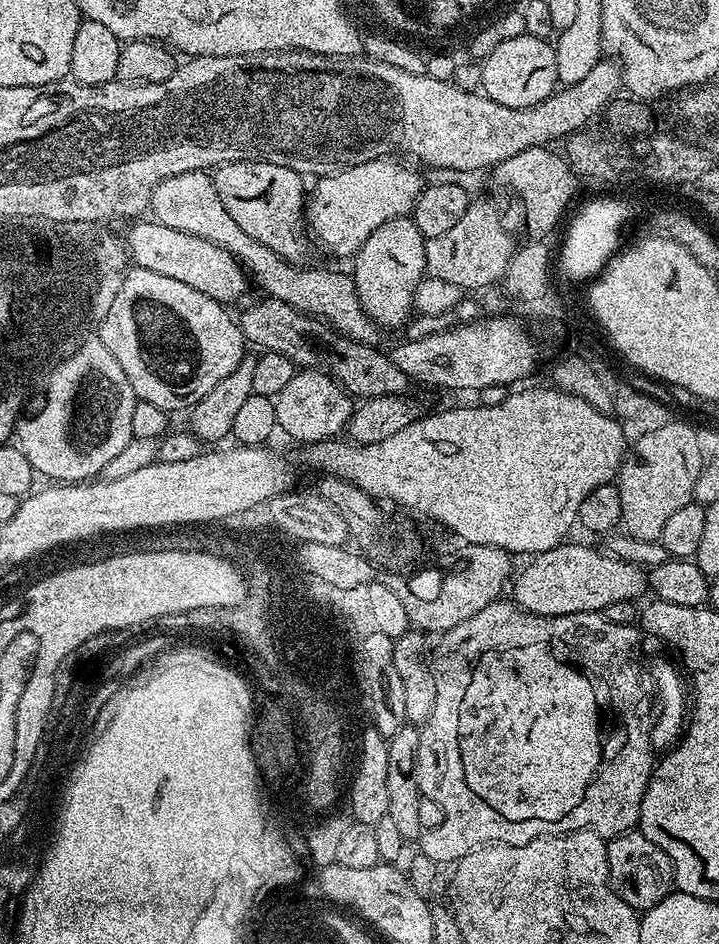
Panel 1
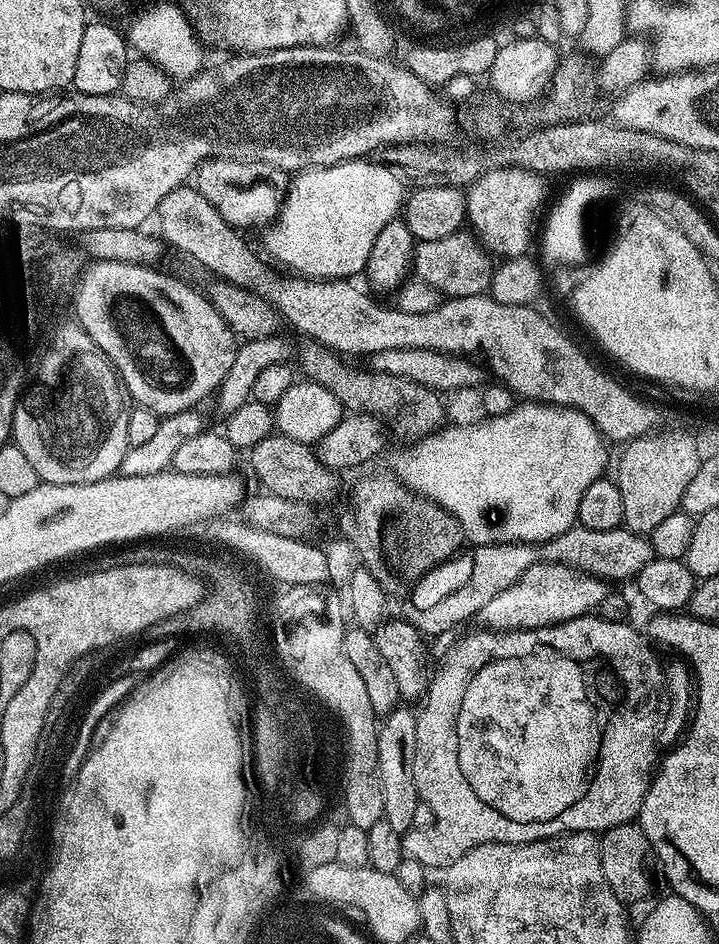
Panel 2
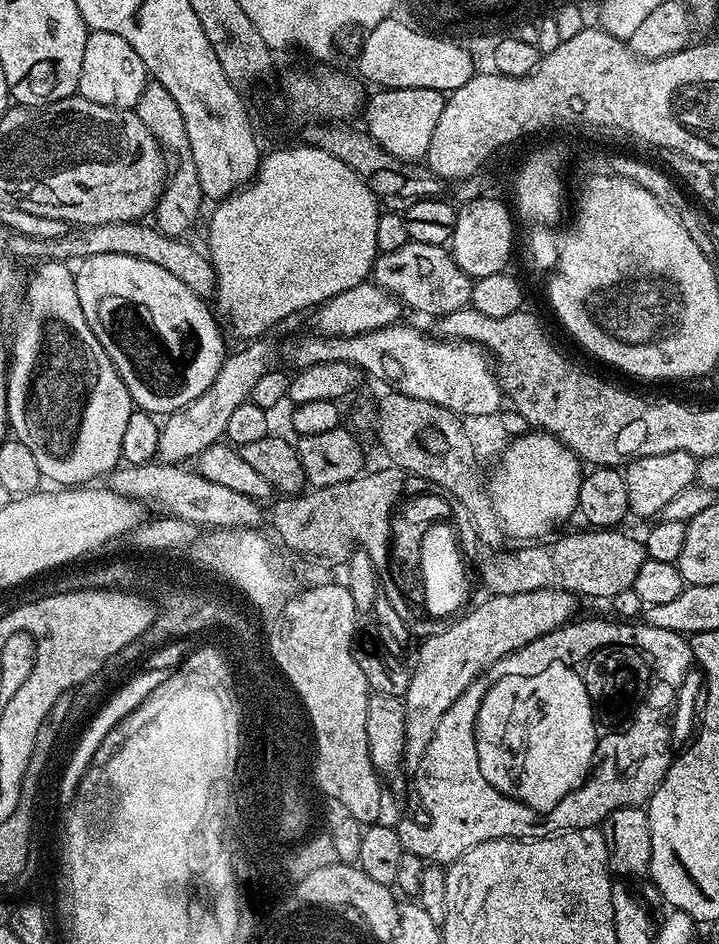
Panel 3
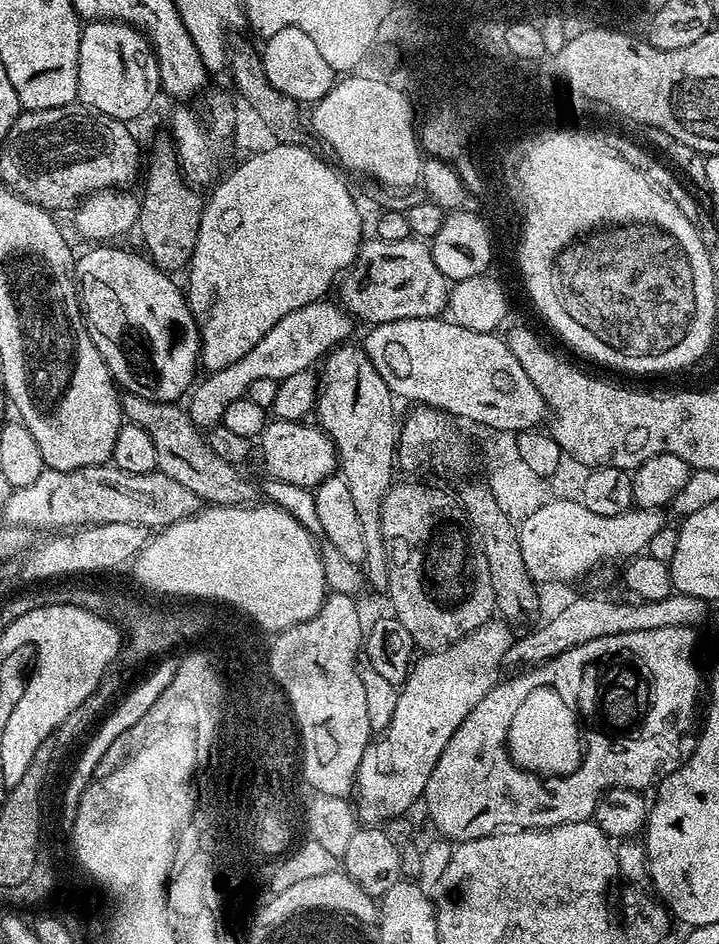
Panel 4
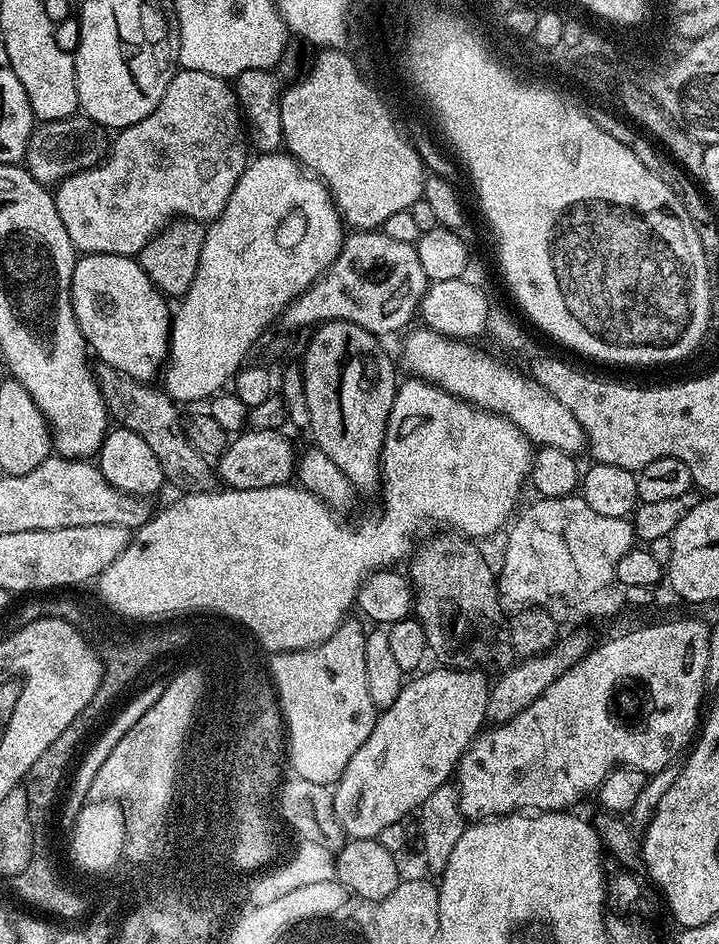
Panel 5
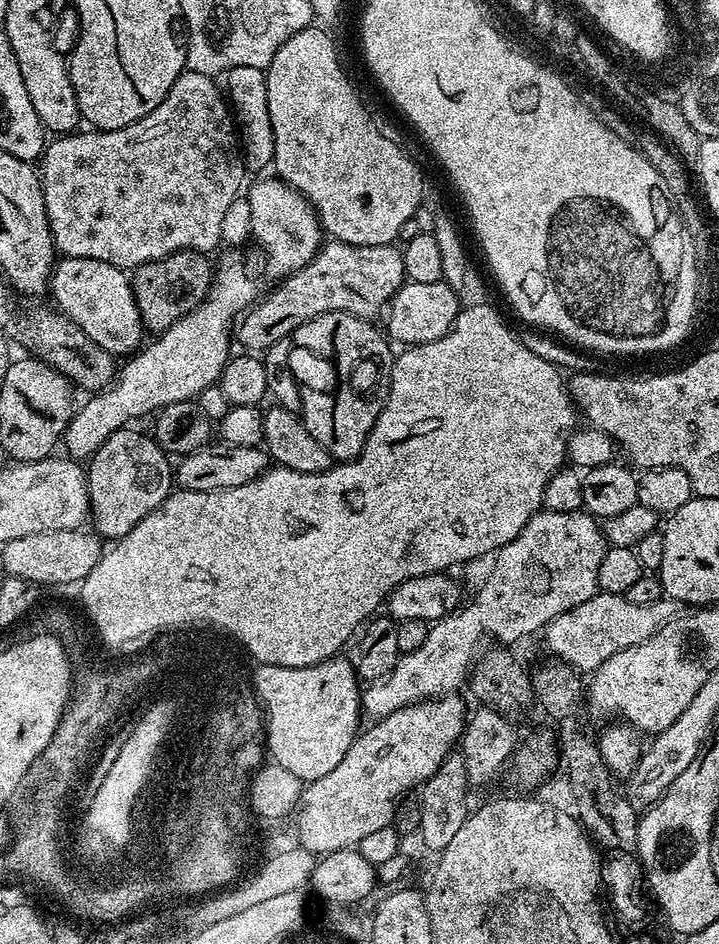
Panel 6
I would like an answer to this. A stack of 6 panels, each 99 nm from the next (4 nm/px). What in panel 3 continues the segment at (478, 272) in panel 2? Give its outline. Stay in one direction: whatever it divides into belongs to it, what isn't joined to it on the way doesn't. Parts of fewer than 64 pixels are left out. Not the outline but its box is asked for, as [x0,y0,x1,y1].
[371,242,473,316]

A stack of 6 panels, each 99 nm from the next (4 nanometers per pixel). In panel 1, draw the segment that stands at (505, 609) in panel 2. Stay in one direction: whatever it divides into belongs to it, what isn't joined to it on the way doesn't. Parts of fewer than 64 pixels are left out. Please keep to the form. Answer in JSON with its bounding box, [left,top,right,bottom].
[511,542,646,616]

